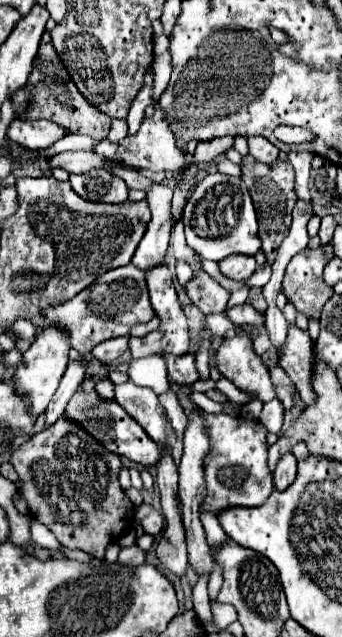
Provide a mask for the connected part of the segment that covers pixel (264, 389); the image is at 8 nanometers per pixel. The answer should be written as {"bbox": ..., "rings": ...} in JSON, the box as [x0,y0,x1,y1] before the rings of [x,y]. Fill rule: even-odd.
{"bbox":[217,331,276,403],"rings":[[[238,331],[234,337],[226,338],[217,351],[218,369],[222,376],[230,379],[240,391],[250,393],[262,403],[276,397],[270,373],[252,353],[250,337],[244,331]]]}

